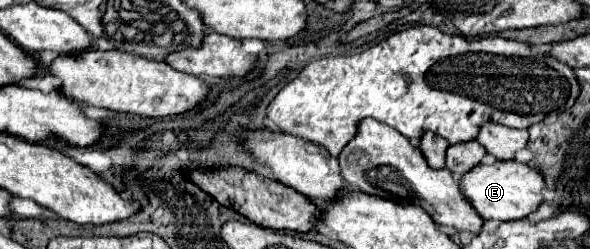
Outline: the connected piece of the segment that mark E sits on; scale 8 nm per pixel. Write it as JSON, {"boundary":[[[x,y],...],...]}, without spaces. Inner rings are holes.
{"boundary":[[[484,160],[482,164],[476,164],[472,170],[460,176],[460,186],[462,186],[462,194],[470,200],[472,208],[482,218],[506,222],[506,220],[520,220],[540,206],[542,202],[540,190],[544,182],[538,168],[530,164],[520,164],[516,160],[510,160],[510,162]]]}

